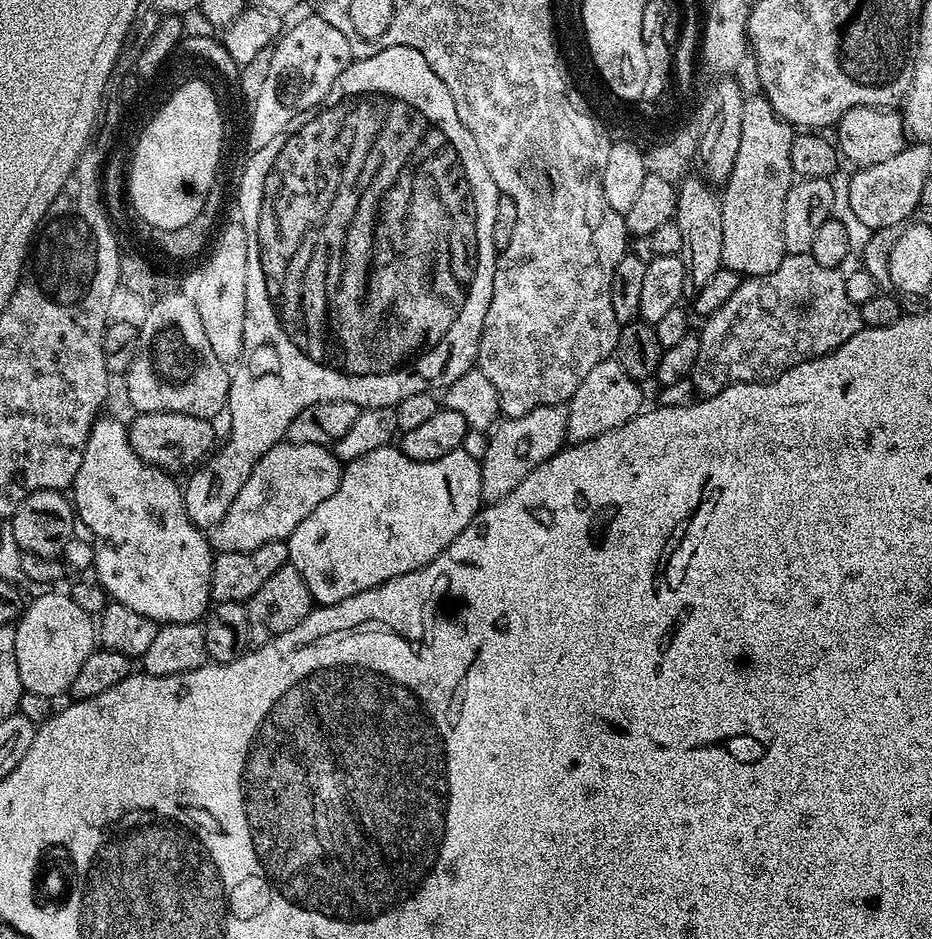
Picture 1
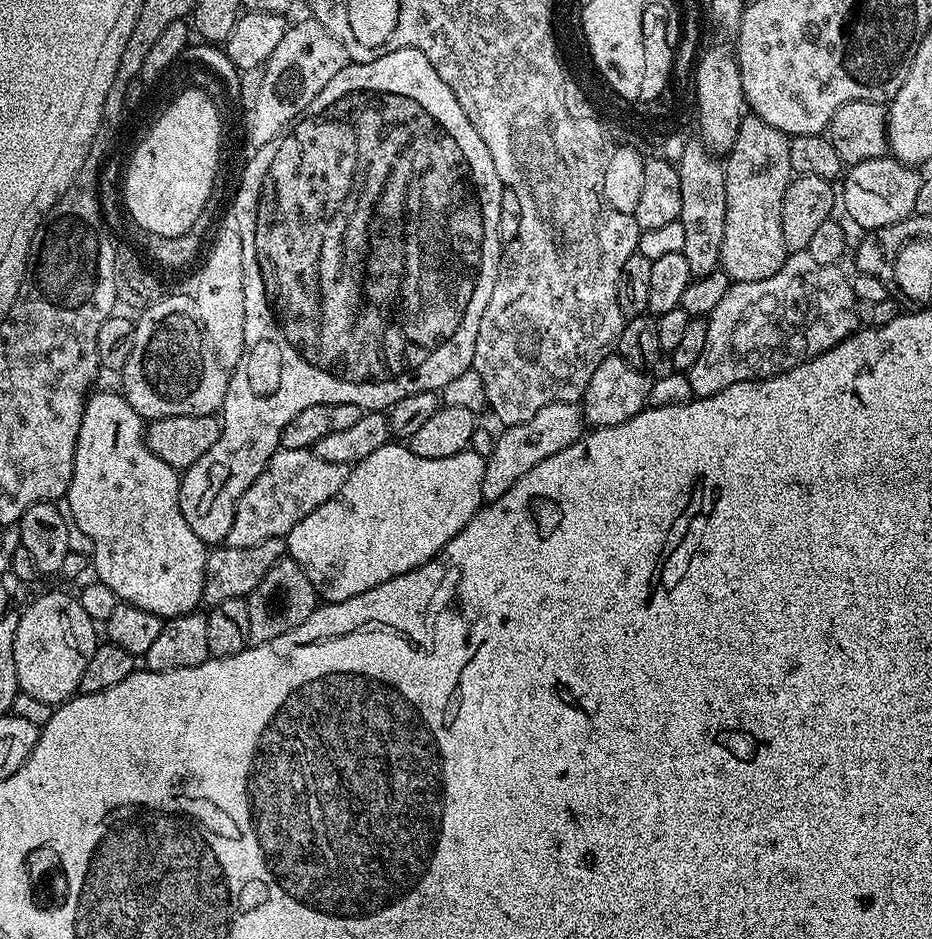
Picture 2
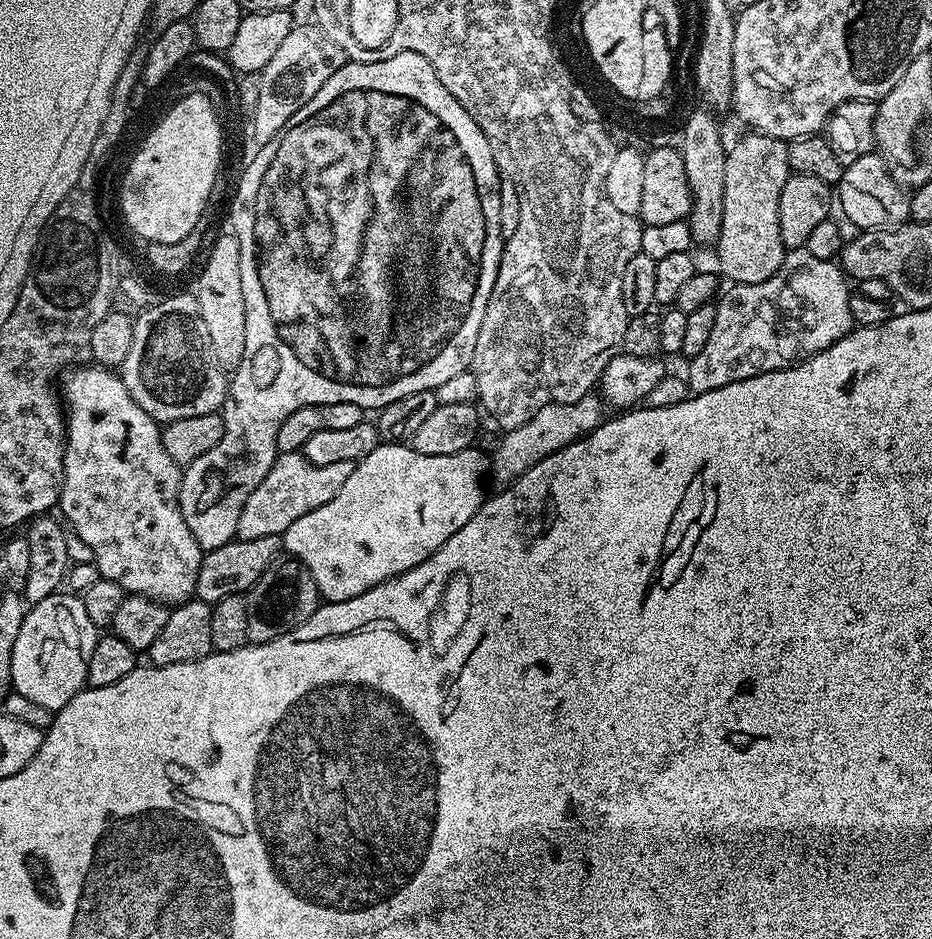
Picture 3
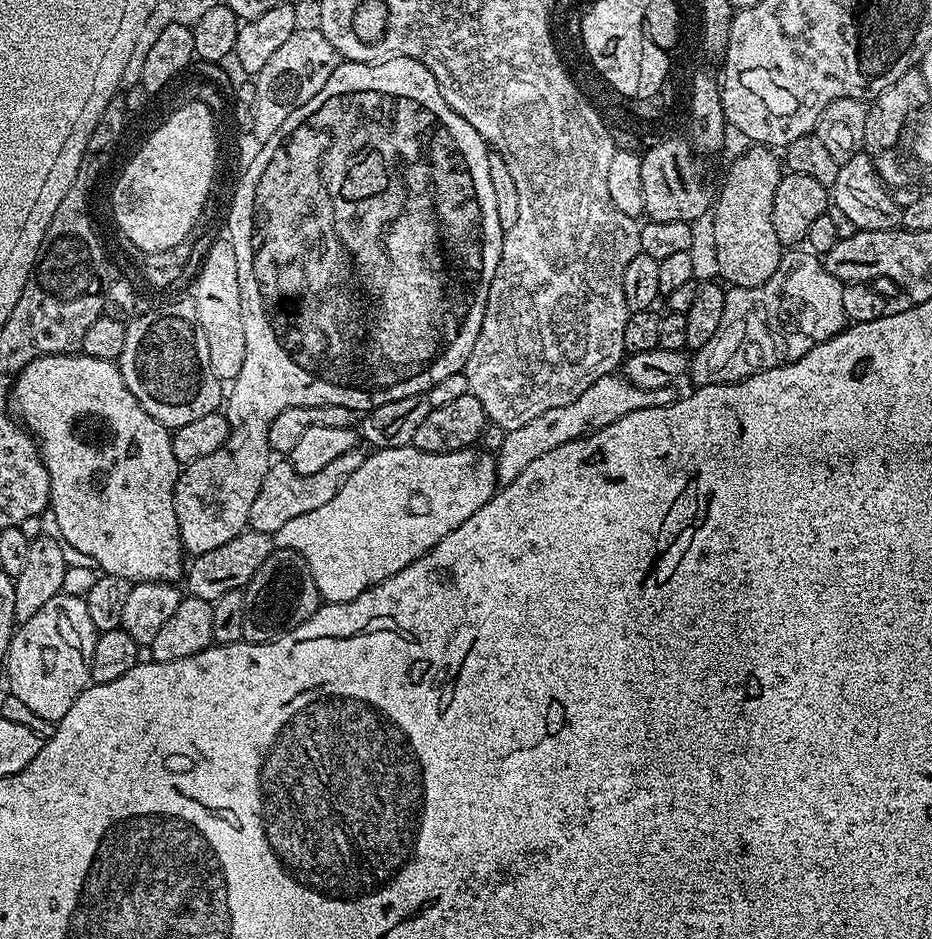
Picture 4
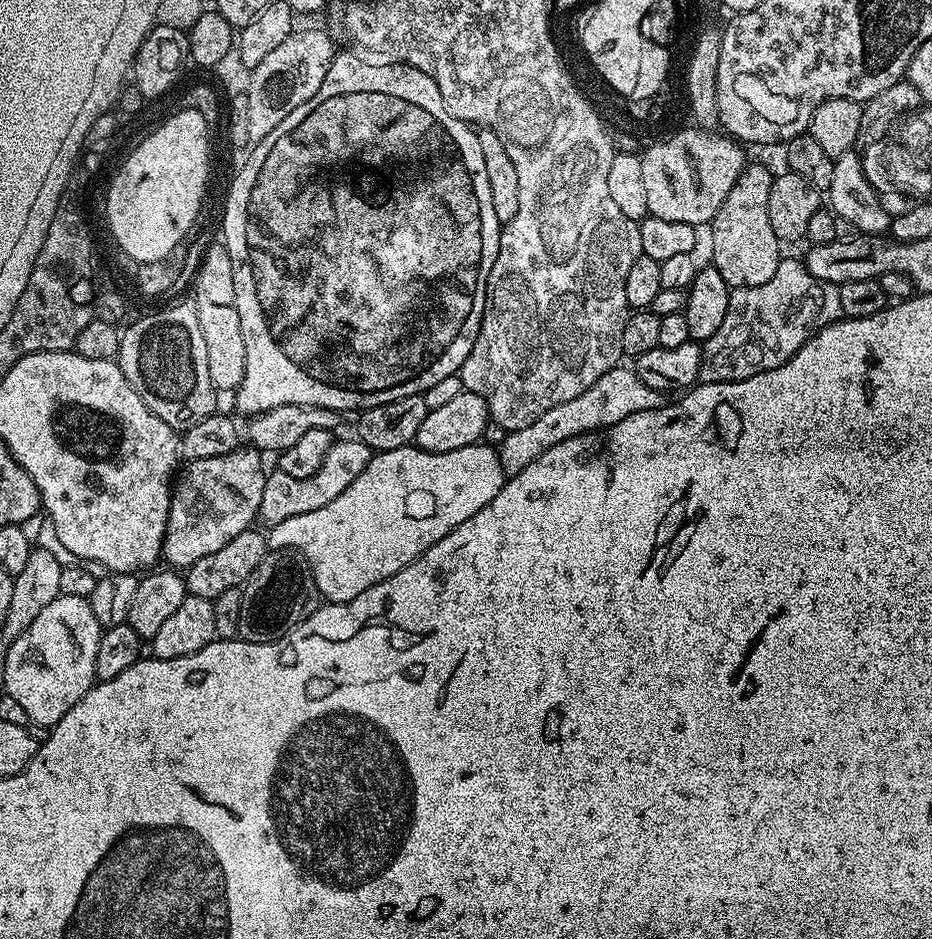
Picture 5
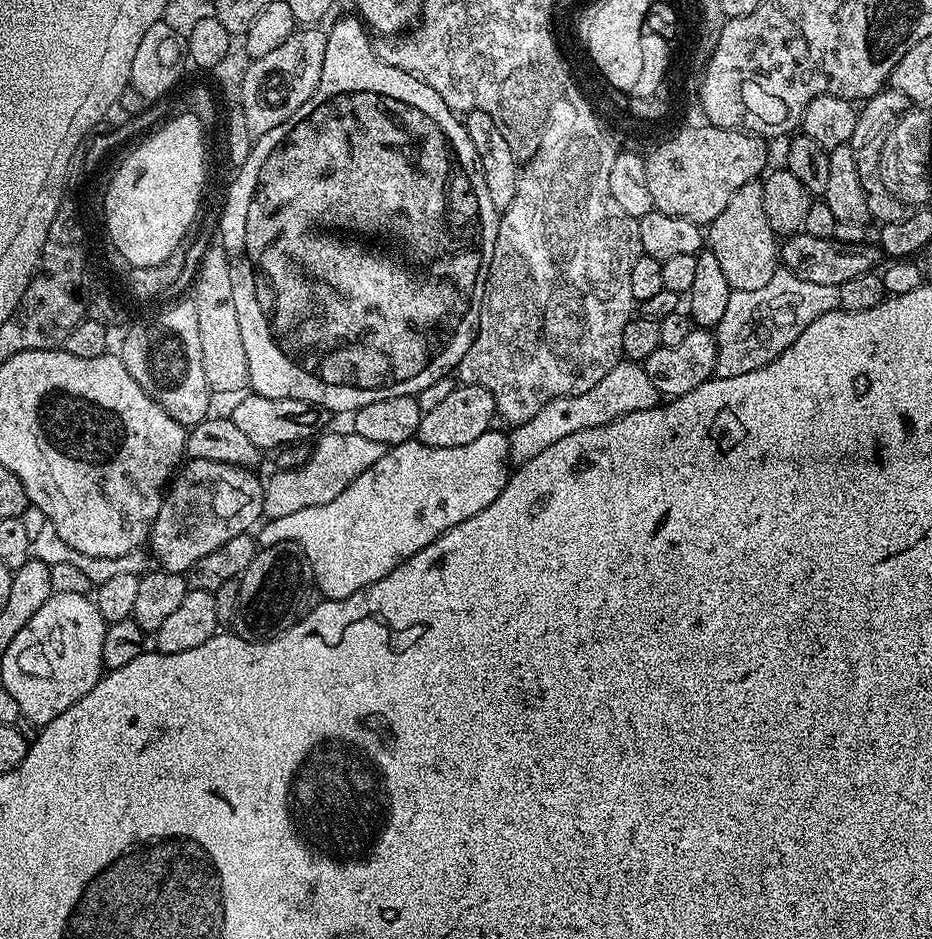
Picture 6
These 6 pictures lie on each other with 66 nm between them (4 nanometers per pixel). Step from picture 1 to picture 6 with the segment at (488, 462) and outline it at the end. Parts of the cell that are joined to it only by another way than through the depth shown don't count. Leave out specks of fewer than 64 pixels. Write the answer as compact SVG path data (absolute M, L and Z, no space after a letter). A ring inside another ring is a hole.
M622 360L598 382L597 386L586 390L585 394L554 398L534 414L534 418L515 425L507 433L508 458L513 465L519 466L530 462L537 454L542 454L554 442L567 438L570 434L578 434L578 430L596 429L608 425L620 416L634 414L638 410L650 410L661 403L660 391L654 386L650 374L644 369L643 363Z

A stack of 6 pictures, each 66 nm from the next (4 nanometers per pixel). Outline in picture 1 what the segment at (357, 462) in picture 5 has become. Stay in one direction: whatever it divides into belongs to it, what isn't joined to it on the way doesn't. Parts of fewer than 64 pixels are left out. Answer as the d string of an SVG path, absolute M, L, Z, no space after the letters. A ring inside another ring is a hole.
M276 444L250 470L246 486L230 502L226 518L210 529L210 543L217 553L249 552L266 546L266 542L287 541L302 518L326 502L338 490L342 462L331 447L322 444Z

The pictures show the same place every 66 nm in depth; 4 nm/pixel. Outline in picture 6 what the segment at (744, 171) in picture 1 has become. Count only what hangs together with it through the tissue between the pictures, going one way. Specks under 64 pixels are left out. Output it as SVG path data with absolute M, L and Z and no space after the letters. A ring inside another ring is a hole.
M759 179L746 182L726 202L726 209L718 218L714 218L706 228L706 244L722 265L722 274L732 291L757 290L765 286L774 277L778 267L778 237L770 230L770 222L766 222L766 209L762 206L763 183Z

